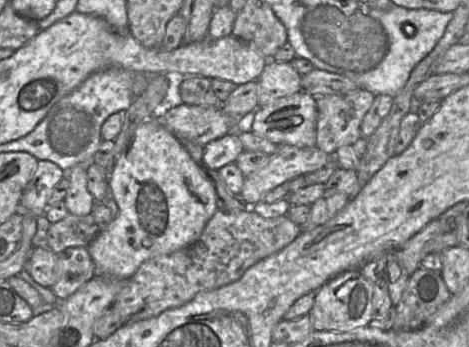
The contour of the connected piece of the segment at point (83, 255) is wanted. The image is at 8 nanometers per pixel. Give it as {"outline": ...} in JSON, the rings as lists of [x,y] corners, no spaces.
{"outline":[[[71,247],[57,254],[57,281],[50,288],[59,301],[72,296],[96,274],[86,247]]]}

